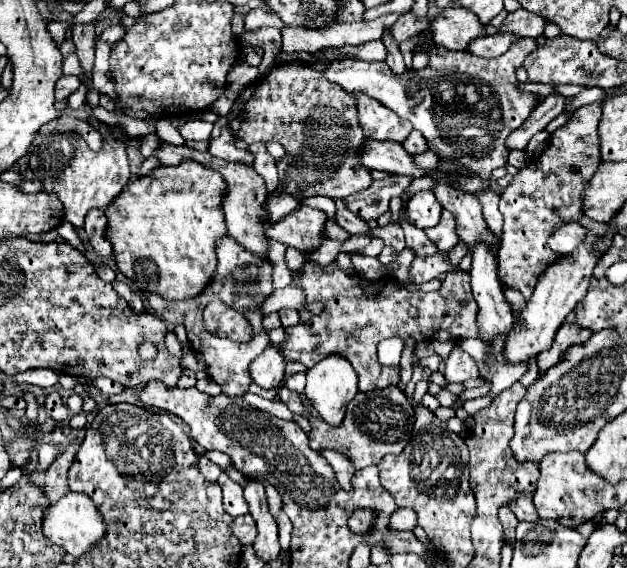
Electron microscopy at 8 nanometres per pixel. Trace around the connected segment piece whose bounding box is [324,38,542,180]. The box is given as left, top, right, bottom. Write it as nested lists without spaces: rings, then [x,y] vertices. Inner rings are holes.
[[[520,38],[506,54],[496,58],[480,58],[470,52],[450,52],[432,44],[427,50],[429,63],[424,70],[394,74],[386,62],[342,58],[328,62],[324,74],[346,92],[364,92],[394,110],[400,118],[408,120],[414,130],[426,138],[428,148],[438,154],[440,164],[462,164],[462,168],[470,168],[472,176],[492,180],[492,170],[508,162],[510,148],[506,148],[506,136],[510,136],[514,128],[522,126],[532,108],[536,108],[536,102],[542,102],[542,96],[522,92],[516,78],[516,70],[532,50],[536,50],[536,38]],[[468,104],[474,104],[474,122],[466,122],[470,118],[466,110]]]

